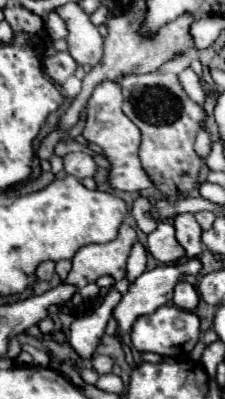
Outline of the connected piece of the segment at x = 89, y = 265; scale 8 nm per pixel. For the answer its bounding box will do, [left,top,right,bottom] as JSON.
[66,222,136,288]

